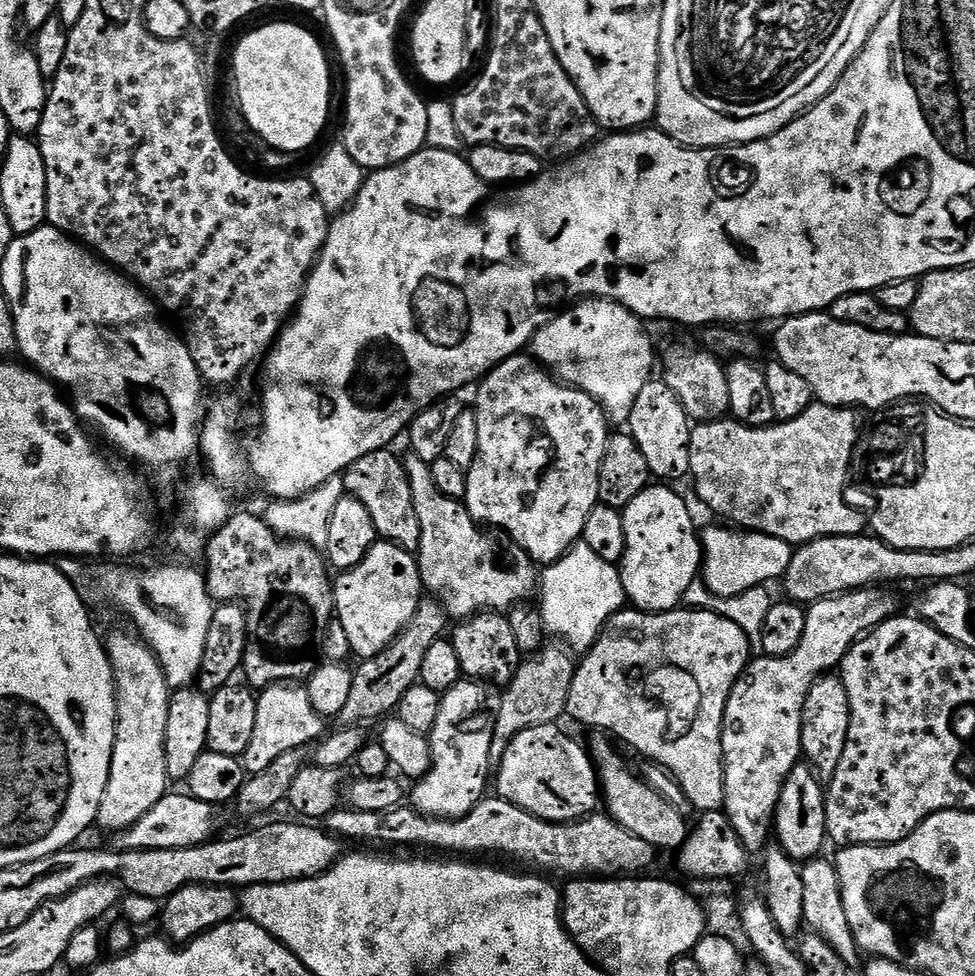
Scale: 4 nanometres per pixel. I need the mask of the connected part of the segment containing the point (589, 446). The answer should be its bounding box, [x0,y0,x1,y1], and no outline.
[463,371,610,566]

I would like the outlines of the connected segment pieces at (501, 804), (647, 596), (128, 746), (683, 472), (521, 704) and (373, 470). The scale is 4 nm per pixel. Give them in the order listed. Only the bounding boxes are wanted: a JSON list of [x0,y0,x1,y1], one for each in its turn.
[[322,798,658,878],[618,486,702,612],[96,631,170,834],[626,379,693,482],[490,646,577,766],[342,450,420,553]]

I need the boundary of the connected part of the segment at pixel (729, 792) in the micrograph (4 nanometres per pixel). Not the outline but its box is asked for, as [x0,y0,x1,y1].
[720,586,897,854]

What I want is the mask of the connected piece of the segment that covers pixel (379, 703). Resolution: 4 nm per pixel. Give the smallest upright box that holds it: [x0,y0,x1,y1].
[338,598,450,726]

